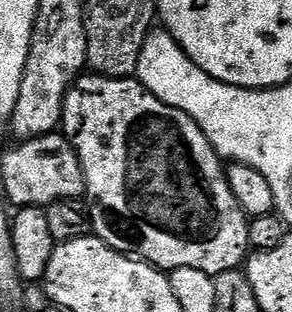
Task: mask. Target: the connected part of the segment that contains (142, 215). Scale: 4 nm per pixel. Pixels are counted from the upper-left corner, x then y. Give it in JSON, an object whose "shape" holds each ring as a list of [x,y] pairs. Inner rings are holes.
{"shape":[[[84,74],[79,80],[73,82],[72,88],[64,99],[62,132],[71,140],[73,148],[80,155],[80,165],[84,171],[84,187],[87,189],[86,196],[91,201],[92,231],[101,240],[106,241],[111,248],[133,258],[147,260],[148,263],[161,270],[190,266],[190,270],[202,270],[207,276],[213,278],[221,276],[223,272],[237,271],[245,263],[250,252],[249,217],[240,209],[240,203],[236,201],[234,192],[230,190],[225,161],[212,149],[206,134],[195,124],[194,118],[190,118],[182,110],[160,101],[158,97],[148,92],[136,78],[110,80],[106,76]]]}

